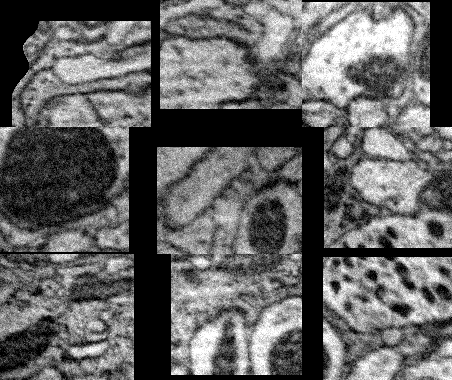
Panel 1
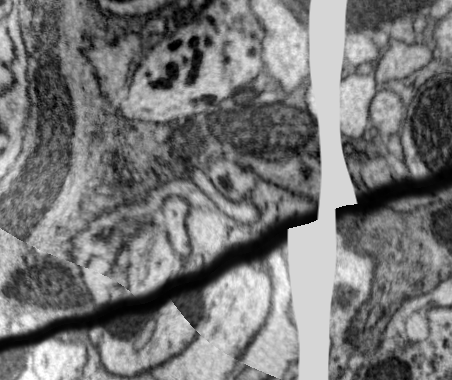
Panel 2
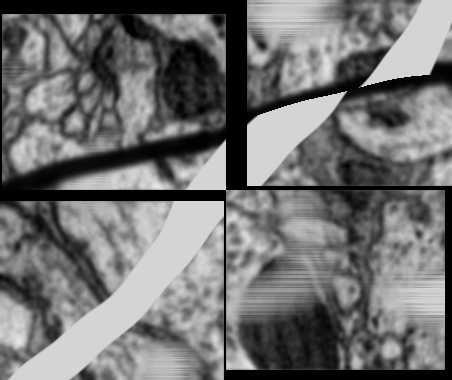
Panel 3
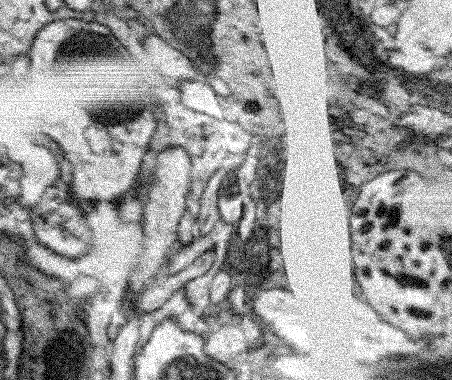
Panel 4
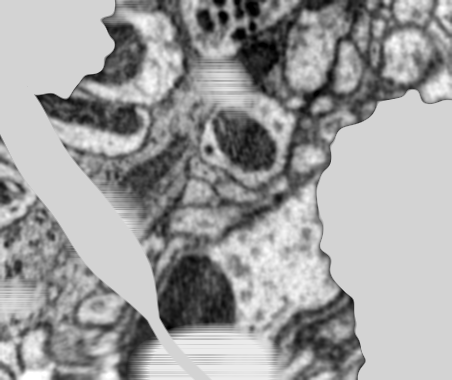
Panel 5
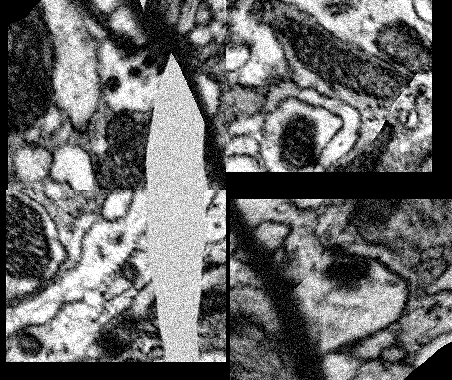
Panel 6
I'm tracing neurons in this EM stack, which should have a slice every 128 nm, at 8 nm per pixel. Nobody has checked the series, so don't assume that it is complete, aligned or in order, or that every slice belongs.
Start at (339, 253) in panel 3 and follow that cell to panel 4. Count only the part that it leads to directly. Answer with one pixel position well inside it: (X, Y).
(196, 96)

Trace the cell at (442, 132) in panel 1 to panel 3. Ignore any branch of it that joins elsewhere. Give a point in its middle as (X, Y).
(61, 60)

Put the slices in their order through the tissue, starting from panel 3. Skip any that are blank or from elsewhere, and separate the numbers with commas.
3, 5, 1, 4, 2, 6

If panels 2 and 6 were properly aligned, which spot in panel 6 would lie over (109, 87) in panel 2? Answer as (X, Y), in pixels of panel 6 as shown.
(224, 53)

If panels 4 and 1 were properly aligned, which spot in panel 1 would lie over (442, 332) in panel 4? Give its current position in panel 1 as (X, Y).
(450, 269)

